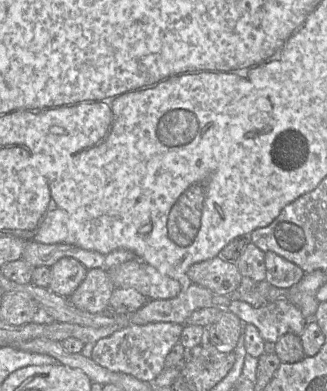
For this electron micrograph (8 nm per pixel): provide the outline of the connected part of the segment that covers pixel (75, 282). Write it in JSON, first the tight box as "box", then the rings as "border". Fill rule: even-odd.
{"box":[48,257,88,298],"border":[[[64,257],[51,268],[51,281],[48,289],[68,298],[85,279],[88,270],[75,258]]]}

